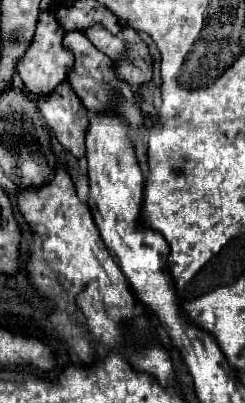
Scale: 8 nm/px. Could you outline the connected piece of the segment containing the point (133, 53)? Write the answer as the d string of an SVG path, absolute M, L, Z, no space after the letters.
M131 27L121 29L121 37L125 37L129 47L127 63L119 63L119 75L123 75L125 83L141 87L143 83L149 83L153 79L153 57L145 45L145 41L139 37L139 33Z

